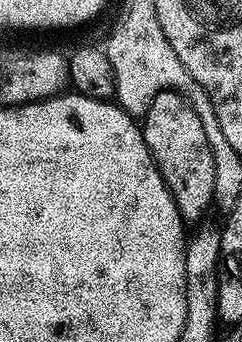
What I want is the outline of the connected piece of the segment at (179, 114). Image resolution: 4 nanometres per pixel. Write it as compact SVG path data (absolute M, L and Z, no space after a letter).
M160 92L151 102L151 106L140 121L141 133L147 142L147 150L153 155L153 161L173 195L175 206L182 220L201 222L206 219L205 211L210 211L215 186L215 158L211 154L211 146L207 142L207 134L203 134L203 122L199 122L199 114L189 105L188 100L179 92Z

